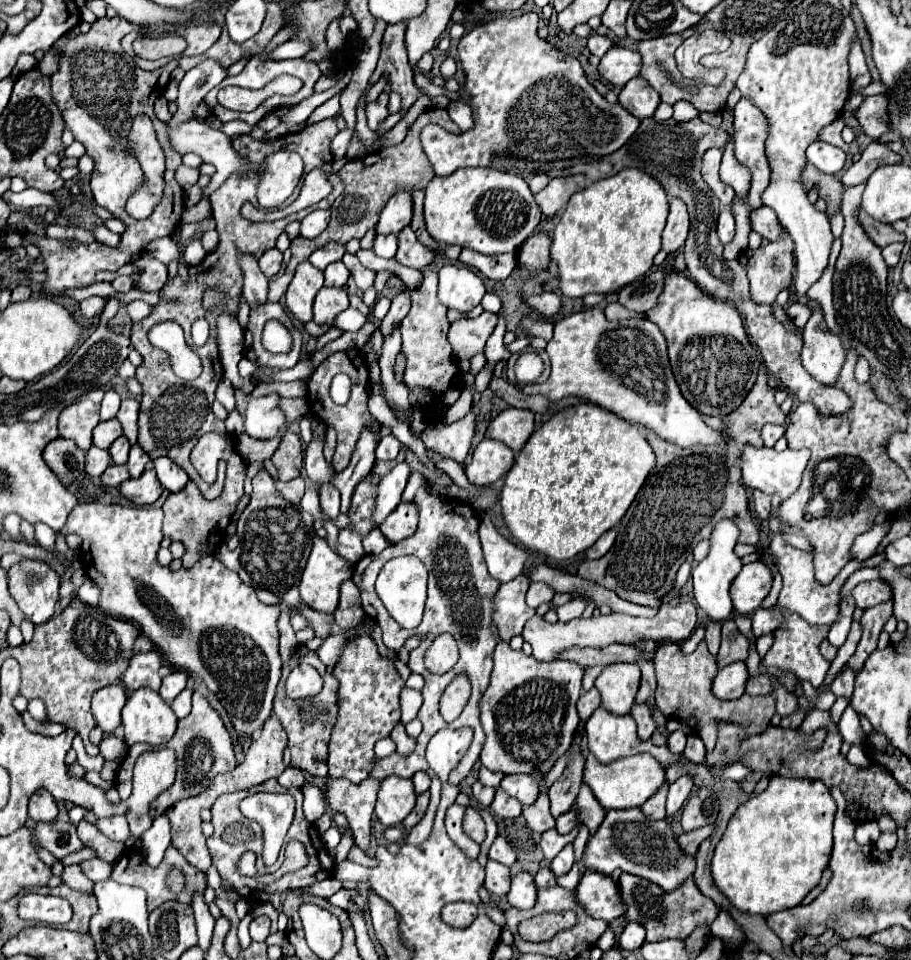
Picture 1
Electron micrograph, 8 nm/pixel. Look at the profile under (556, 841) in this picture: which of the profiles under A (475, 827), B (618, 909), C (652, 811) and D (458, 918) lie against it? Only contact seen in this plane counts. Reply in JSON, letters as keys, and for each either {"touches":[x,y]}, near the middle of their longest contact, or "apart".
{"A":"apart","B":"apart","C":"apart","D":"apart"}

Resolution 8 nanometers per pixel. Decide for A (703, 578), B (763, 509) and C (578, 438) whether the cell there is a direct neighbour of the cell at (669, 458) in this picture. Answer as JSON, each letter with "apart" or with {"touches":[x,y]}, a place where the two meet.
{"A":{"touches":[733,521]},"B":{"touches":[753,513]},"C":{"touches":[645,480]}}

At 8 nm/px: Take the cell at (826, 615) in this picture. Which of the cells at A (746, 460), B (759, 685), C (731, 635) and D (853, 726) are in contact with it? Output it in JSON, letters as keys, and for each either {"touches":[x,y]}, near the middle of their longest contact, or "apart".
{"A":{"touches":[778,495]},"B":"apart","C":"apart","D":"apart"}

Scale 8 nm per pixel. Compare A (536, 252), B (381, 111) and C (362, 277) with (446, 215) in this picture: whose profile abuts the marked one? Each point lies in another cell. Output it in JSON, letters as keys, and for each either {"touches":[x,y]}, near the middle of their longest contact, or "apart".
{"A":{"touches":[525,241]},"B":"apart","C":"apart"}

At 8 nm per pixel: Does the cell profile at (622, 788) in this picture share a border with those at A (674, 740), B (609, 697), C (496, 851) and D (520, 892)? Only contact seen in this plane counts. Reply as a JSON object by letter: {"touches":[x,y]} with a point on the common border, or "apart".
{"A":"apart","B":"apart","C":"apart","D":"apart"}

